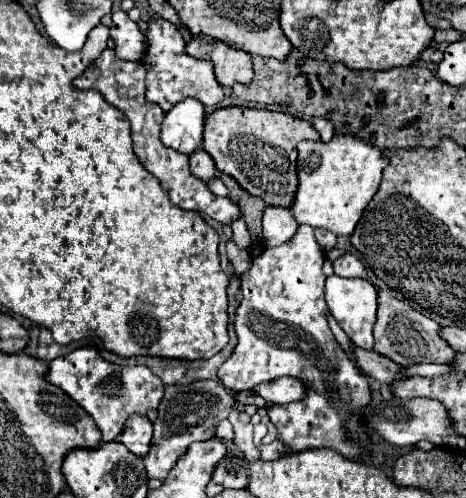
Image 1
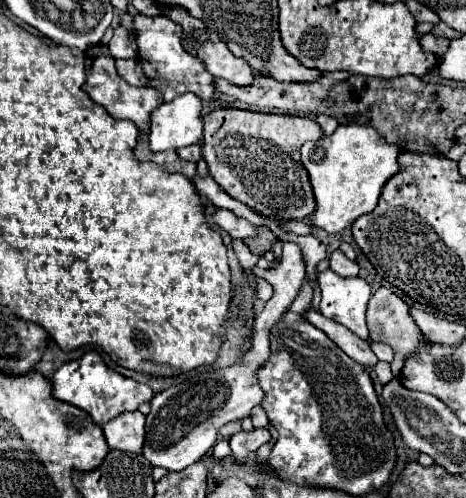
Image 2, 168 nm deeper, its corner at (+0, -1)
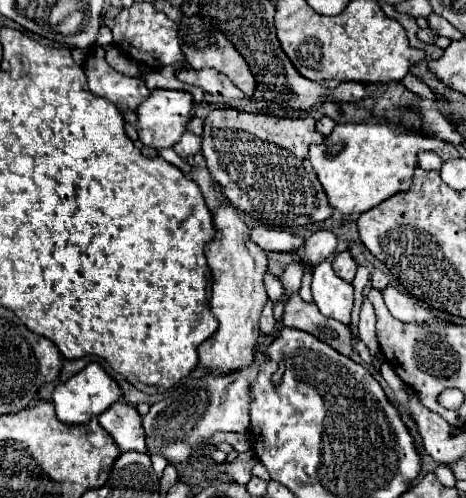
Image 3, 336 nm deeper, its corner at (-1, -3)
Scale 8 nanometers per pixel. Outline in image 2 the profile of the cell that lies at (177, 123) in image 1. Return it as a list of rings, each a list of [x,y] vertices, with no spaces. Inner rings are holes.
[[[181,94],[173,102],[161,104],[151,114],[151,134],[149,148],[155,152],[163,150],[179,150],[189,144],[197,144],[203,138],[203,122],[201,122],[201,100],[195,94]]]

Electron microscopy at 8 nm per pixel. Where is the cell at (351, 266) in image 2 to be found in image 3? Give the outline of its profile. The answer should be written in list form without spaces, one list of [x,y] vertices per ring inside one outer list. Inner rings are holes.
[[[348,252],[336,254],[336,258],[334,258],[334,262],[332,262],[332,268],[334,268],[334,272],[336,272],[342,280],[346,280],[346,282],[352,282],[354,276],[356,276],[356,262],[352,260],[352,256],[350,256]]]

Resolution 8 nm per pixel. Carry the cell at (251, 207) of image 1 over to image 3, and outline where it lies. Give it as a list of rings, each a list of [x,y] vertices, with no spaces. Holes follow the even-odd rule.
[[[268,252],[268,272],[276,278],[282,276],[282,272],[286,270],[286,266],[294,264],[298,260],[298,256],[294,254],[274,254],[274,252]]]

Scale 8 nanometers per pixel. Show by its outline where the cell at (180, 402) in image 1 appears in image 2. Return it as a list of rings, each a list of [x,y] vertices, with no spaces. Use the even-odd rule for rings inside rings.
[[[285,242],[281,258],[283,260],[275,270],[259,270],[259,268],[255,270],[257,276],[265,278],[273,286],[275,294],[265,304],[263,312],[257,314],[255,318],[253,346],[243,356],[243,362],[239,366],[229,366],[229,368],[213,368],[213,366],[197,368],[199,376],[183,380],[153,396],[151,412],[147,414],[147,424],[145,424],[147,436],[143,446],[143,456],[153,466],[161,466],[167,472],[179,472],[195,464],[209,452],[211,446],[215,446],[217,432],[223,424],[231,420],[243,420],[245,416],[249,416],[251,408],[259,404],[261,398],[265,398],[265,392],[257,384],[255,370],[269,358],[269,330],[273,322],[277,322],[285,312],[285,306],[289,306],[295,300],[301,282],[305,278],[305,260],[297,244]]]

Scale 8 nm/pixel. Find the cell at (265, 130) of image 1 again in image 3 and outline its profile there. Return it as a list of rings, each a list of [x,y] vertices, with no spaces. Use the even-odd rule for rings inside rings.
[[[212,110],[204,120],[202,154],[212,178],[220,184],[220,190],[228,202],[246,214],[260,214],[260,222],[268,226],[302,226],[330,218],[332,208],[326,200],[326,192],[308,162],[308,144],[324,140],[314,124],[314,118],[278,118],[240,110]]]

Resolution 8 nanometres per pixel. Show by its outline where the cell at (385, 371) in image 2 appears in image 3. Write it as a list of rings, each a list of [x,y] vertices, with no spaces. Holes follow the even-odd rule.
[[[364,296],[364,300],[362,300],[362,308],[360,308],[358,330],[360,330],[360,340],[368,346],[375,368],[379,371],[381,363],[376,359],[375,355],[378,352],[378,344],[376,344],[376,336],[374,336],[374,324],[376,324],[374,306],[372,306],[370,300]]]

